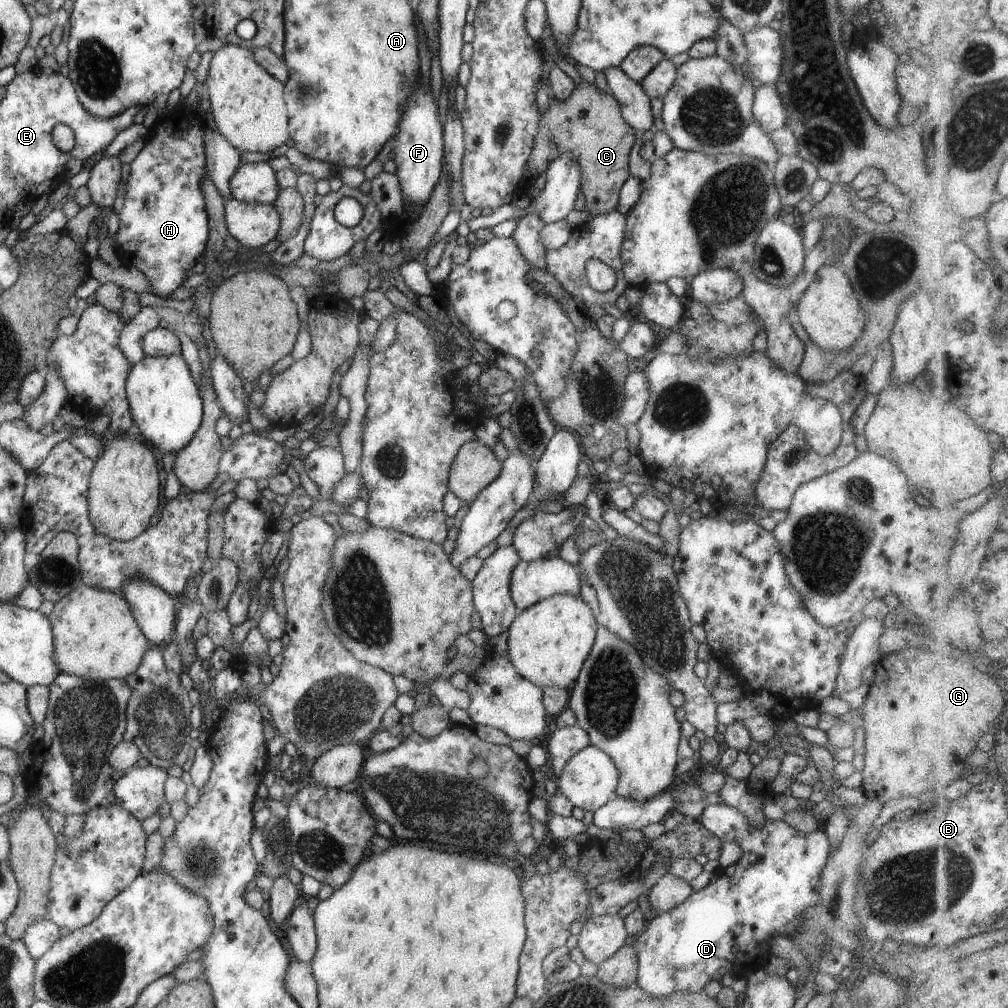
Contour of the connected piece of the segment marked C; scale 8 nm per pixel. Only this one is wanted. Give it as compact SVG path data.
M583 80L573 84L573 90L565 100L553 99L547 103L547 109L540 115L517 191L512 196L521 196L521 191L526 191L557 156L571 154L571 160L579 166L579 190L585 200L584 211L596 216L614 210L619 188L630 178L627 161L636 139L636 133L621 118L619 104L609 94Z

